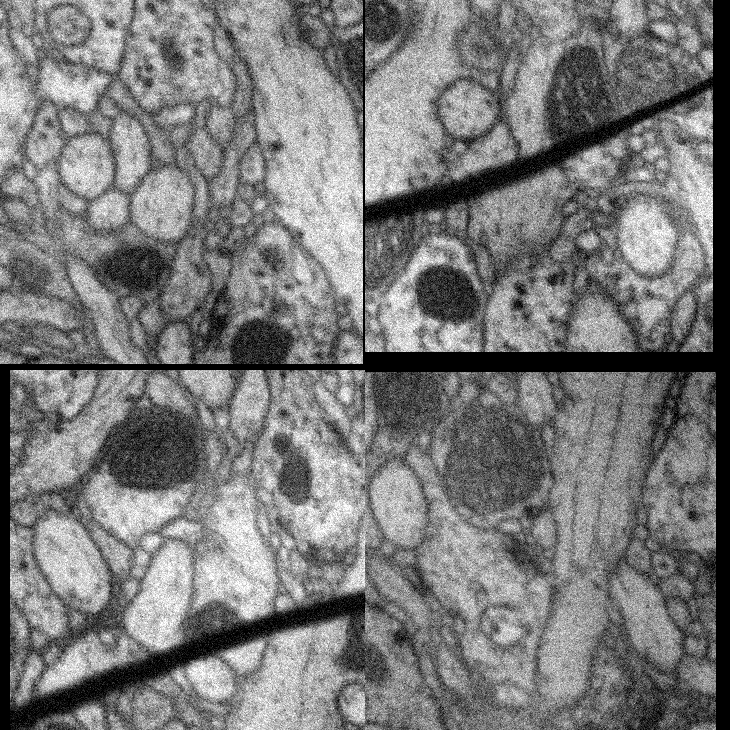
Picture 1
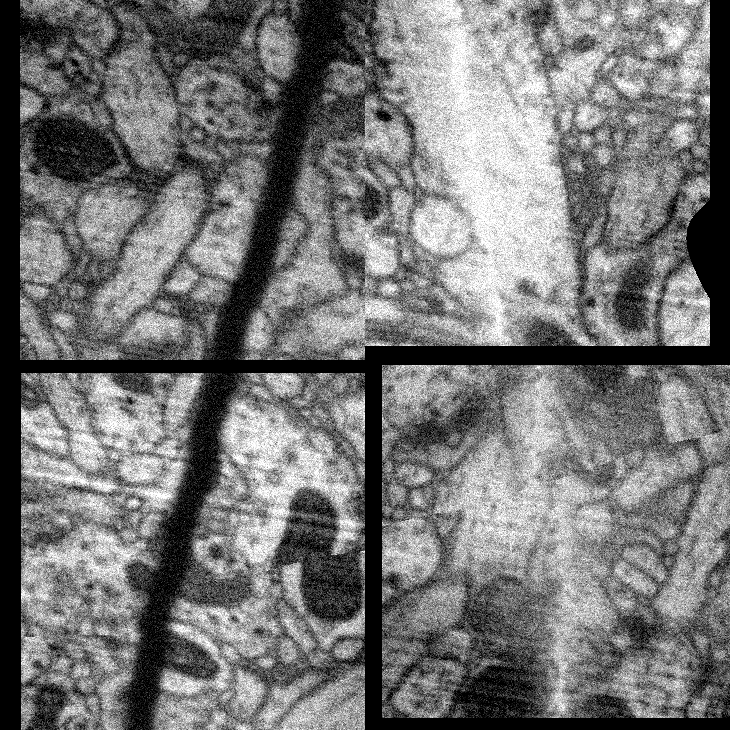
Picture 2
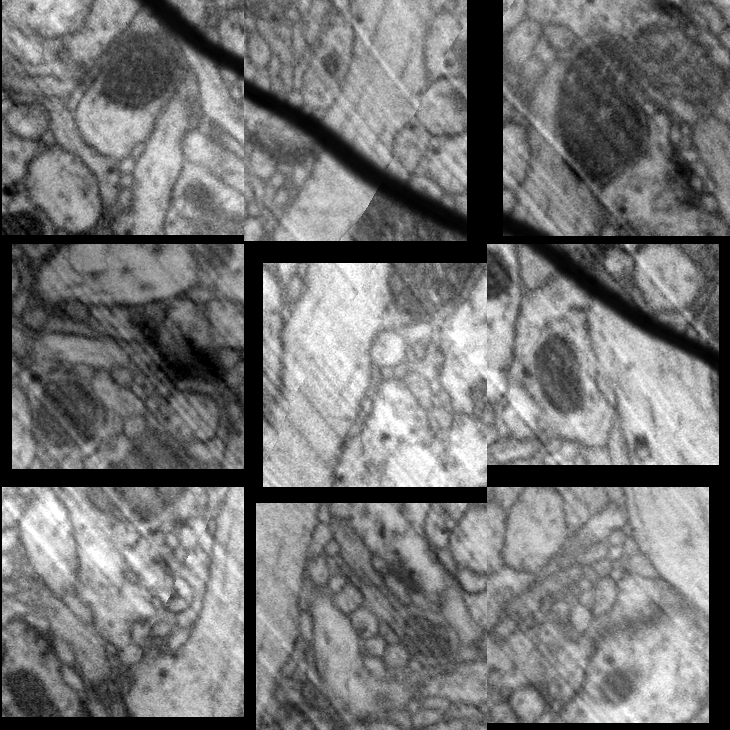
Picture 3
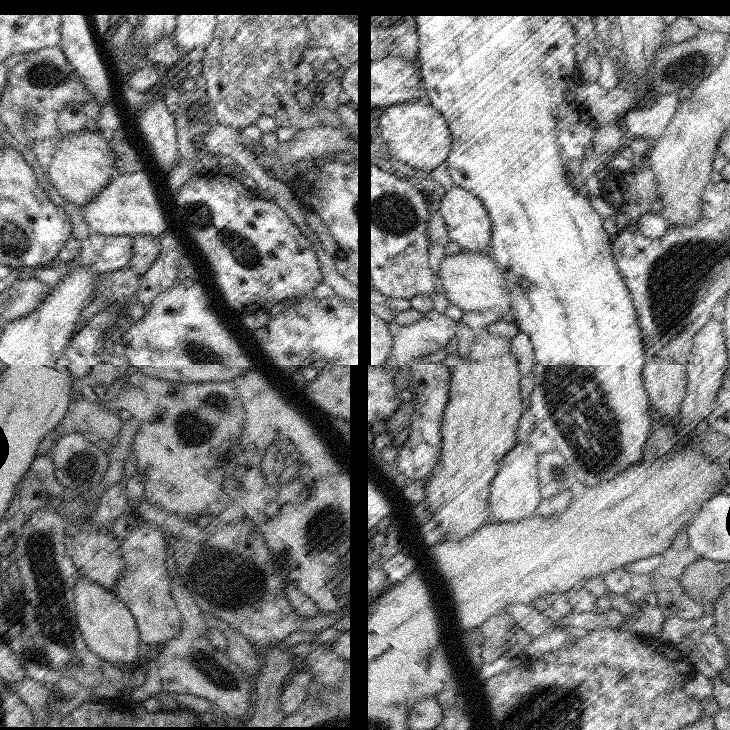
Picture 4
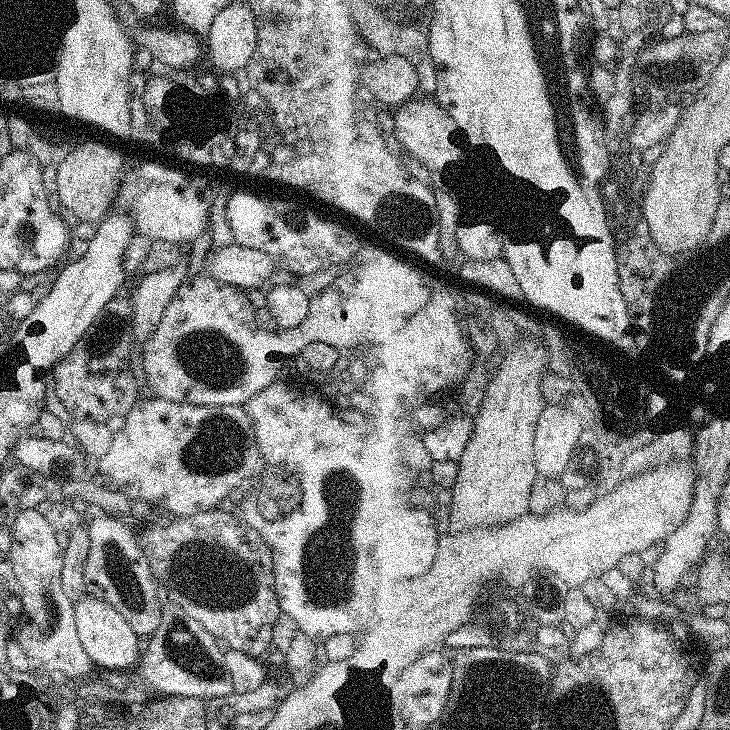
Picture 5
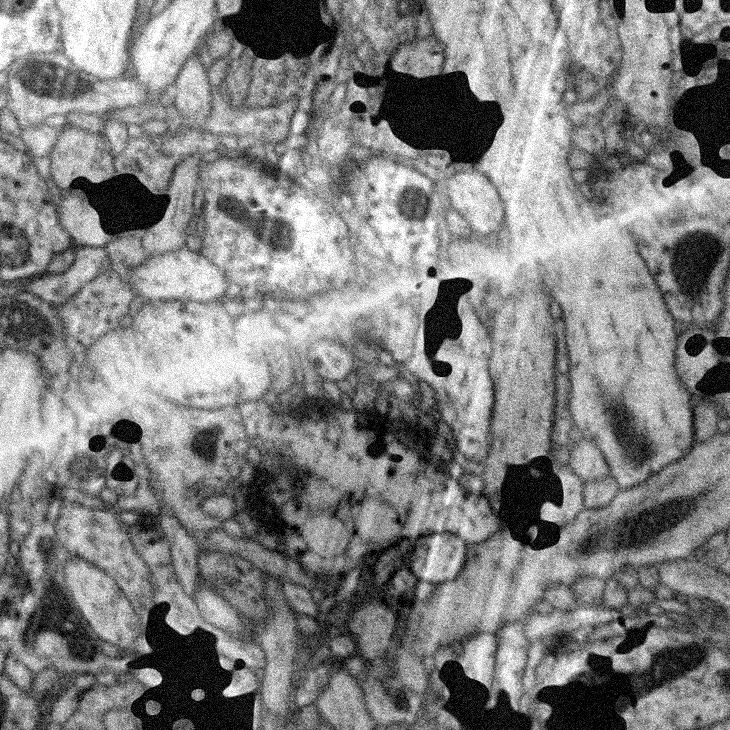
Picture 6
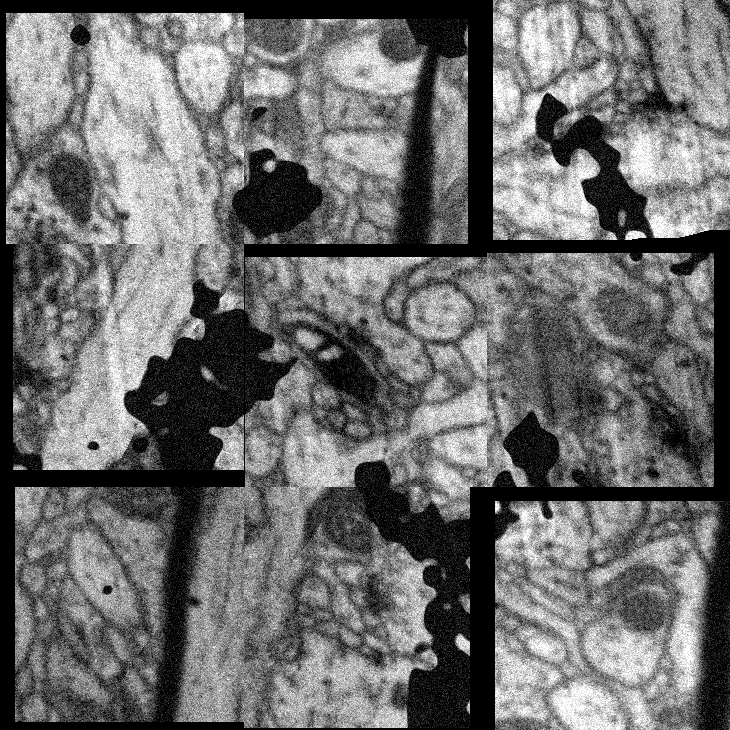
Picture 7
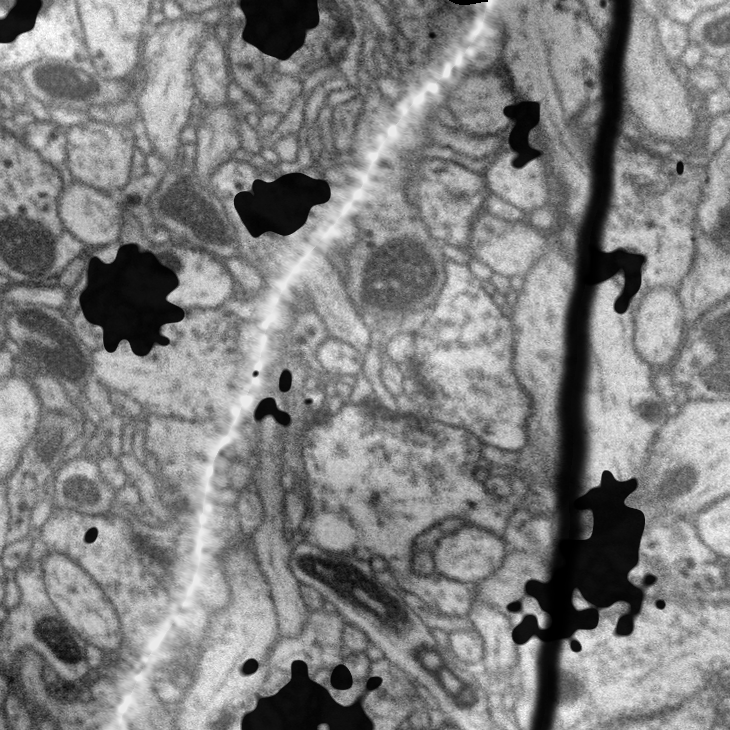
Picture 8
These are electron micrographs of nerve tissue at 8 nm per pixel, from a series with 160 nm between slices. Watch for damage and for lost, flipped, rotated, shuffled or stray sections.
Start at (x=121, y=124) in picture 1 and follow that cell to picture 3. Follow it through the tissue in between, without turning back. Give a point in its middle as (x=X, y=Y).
(x=487, y=546)

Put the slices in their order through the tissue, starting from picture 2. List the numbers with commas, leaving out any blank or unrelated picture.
2, 5, 4, 6, 8, 7, 3, 1

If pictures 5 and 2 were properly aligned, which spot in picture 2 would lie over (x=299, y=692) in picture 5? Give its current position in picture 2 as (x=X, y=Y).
(x=307, y=695)

